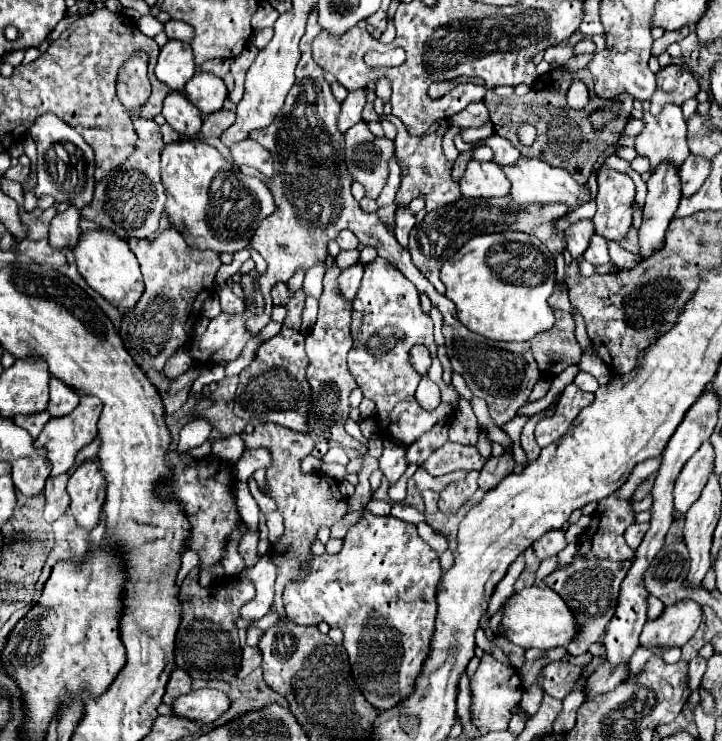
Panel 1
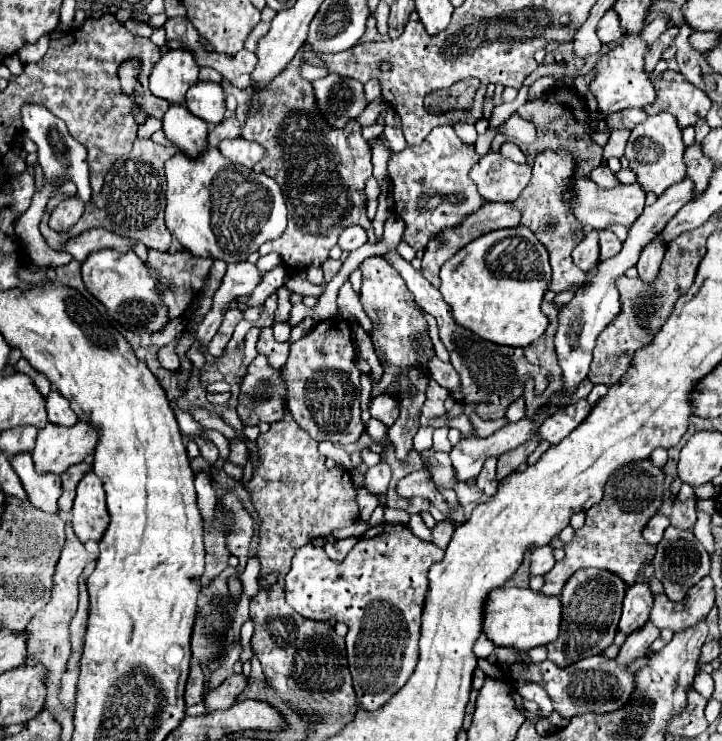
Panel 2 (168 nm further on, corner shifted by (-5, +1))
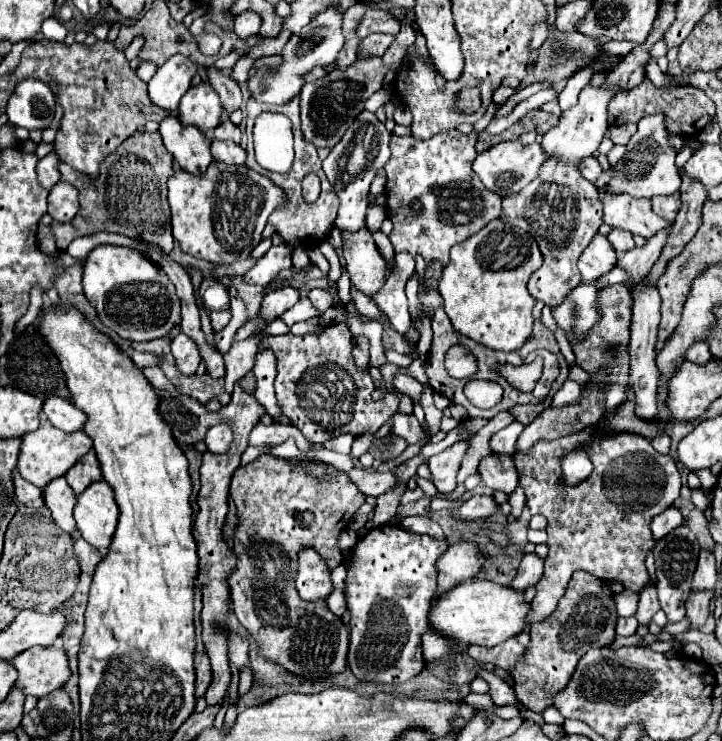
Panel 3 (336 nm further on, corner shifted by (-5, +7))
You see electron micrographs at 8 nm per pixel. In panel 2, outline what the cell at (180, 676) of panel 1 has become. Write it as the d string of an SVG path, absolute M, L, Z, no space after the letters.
M192 662L190 665L189 680L185 686L185 704L197 704L201 702L203 696L203 671L198 662Z

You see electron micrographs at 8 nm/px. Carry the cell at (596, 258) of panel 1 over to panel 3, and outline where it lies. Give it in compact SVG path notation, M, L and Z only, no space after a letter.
M613 230L607 240L613 244L615 252L617 254L625 254L629 248L635 248L635 242L633 242L633 234L631 232L625 232L625 230Z

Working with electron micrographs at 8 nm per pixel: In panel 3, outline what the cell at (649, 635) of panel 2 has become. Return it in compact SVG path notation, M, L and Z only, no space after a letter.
M653 582L645 584L645 588L639 592L639 610L637 610L637 620L639 624L649 624L653 614L659 610L659 600L657 600L657 588Z

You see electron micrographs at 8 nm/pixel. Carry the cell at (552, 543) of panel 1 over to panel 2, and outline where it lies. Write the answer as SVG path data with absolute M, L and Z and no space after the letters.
M541 546L535 548L531 554L531 574L541 574L545 576L555 564L555 556L553 556L553 546Z

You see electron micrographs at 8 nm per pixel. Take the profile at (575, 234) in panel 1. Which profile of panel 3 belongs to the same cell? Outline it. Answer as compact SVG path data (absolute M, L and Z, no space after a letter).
M597 234L579 258L581 282L595 282L599 276L607 274L615 264L617 264L617 254L613 246L605 236Z

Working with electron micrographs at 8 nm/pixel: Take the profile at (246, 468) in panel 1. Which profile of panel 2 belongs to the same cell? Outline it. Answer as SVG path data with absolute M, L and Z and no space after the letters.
M231 440L231 454L229 454L229 460L237 466L245 466L247 460L249 460L249 450L245 448L245 442L241 440Z

